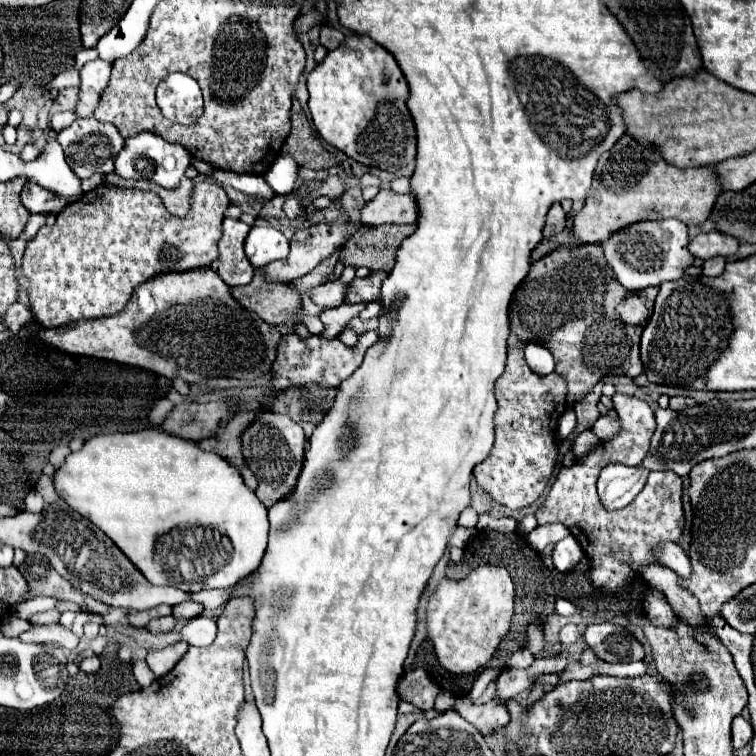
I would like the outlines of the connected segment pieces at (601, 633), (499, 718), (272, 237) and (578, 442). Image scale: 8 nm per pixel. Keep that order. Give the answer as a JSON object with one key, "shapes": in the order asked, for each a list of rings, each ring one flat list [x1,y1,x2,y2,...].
{"shapes":[[[613,623,589,625,583,635,583,643,607,663,631,663,643,661,645,657,643,645,625,627]],[[461,697,457,699,455,709,463,719,479,727,483,735,489,735,493,729,507,725,511,719,505,701,499,701,499,699,491,699,485,705,473,705,467,697]],[[267,225,251,227,245,239,245,255,253,267,263,267,271,261,285,259,289,253,289,239]],[[583,431,577,439,575,439,575,445,573,445,573,453,577,459,583,459,585,455,589,455,591,451,595,451,595,447,601,443,601,439,591,431]]]}

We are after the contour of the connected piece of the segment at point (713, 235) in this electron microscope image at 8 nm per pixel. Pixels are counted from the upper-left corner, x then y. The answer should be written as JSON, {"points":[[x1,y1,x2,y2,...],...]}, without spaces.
{"points":[[707,231,699,233,689,243,689,251,699,259,711,259,711,257,731,257,739,249,739,241,731,235,719,233,719,231]]}

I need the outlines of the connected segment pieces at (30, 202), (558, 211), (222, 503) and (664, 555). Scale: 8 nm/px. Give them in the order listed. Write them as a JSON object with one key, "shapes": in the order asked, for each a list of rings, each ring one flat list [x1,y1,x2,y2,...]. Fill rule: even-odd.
{"shapes":[[[27,181,21,191,21,201,31,213,45,213,45,211,61,211,69,201,57,193,47,191,45,187,37,185,35,181]],[[555,203,551,209,549,209,549,215,547,215,547,223,545,223,545,229,543,229,543,235,545,239,561,233,565,229,565,223,567,223,567,215,561,207,561,203]],[[143,429,143,431,133,431,133,433,111,433,111,435,95,435,89,439,77,453,69,453,65,465,55,473,55,489,57,493,69,503,71,509,79,511,85,519,89,519,95,527,99,527,125,555,127,559,151,581,153,585,171,585,171,587,181,587,183,591,201,591,201,589,213,589,213,587,231,587,237,585,243,577,251,575,265,553,267,547,267,531,269,531,269,519,267,519,267,507,257,499,255,491,251,491,245,483,237,467,229,465,223,457,219,457,213,451,201,451,197,443,185,441,179,437,173,437,169,433,163,433,159,429],[197,529,213,529,215,531,215,555,197,555,199,553,199,539,197,539]],[[663,543,661,549,655,551,655,557,669,569,673,569,679,577,689,579,691,577,691,561,685,555,685,551,677,543]]]}

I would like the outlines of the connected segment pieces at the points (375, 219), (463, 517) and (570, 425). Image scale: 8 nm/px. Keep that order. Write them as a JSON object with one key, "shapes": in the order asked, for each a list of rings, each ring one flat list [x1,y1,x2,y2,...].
{"shapes":[[[379,191,375,199,361,209,361,223,367,227,383,223,415,223,417,205,411,195,397,195,393,191]],[[467,507,467,509,459,515,459,525,473,529,473,527,477,525,477,511,475,511,473,507]],[[569,407,569,409,561,415,561,419,559,419,559,431,557,431,557,435,559,435,559,441,561,441,561,443,569,439,569,435,571,435,573,429,575,429,575,425,577,425,577,417,575,417,575,411]]]}

